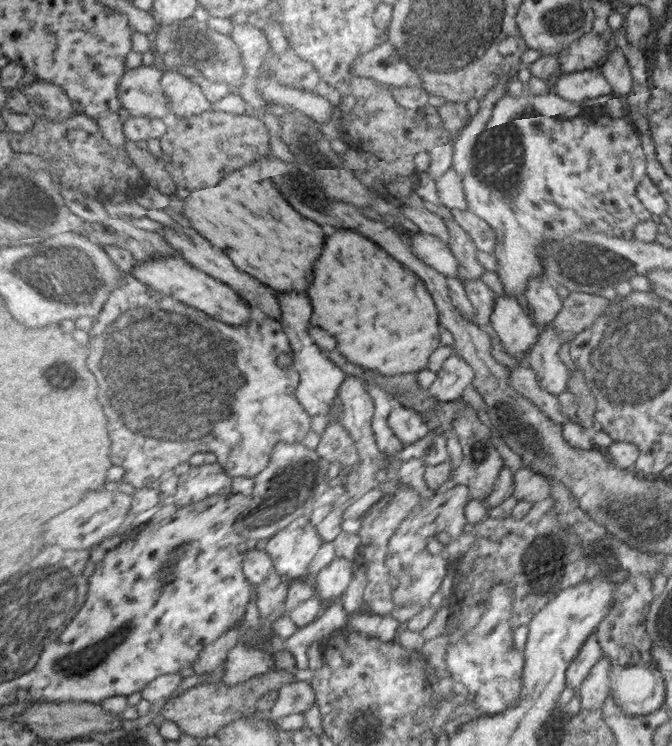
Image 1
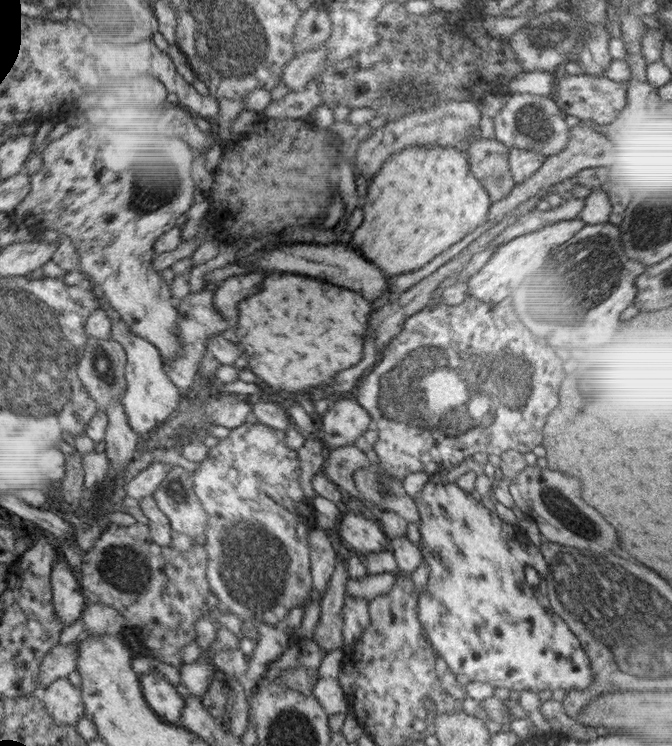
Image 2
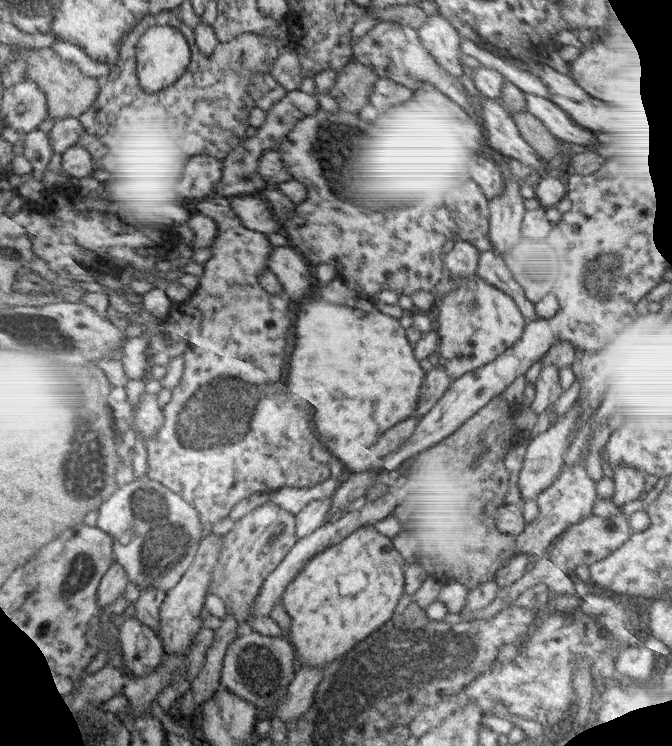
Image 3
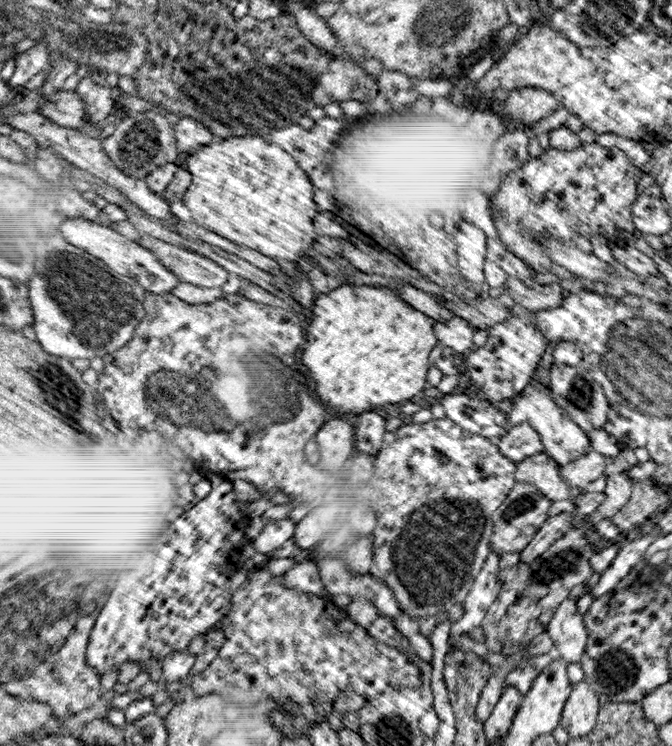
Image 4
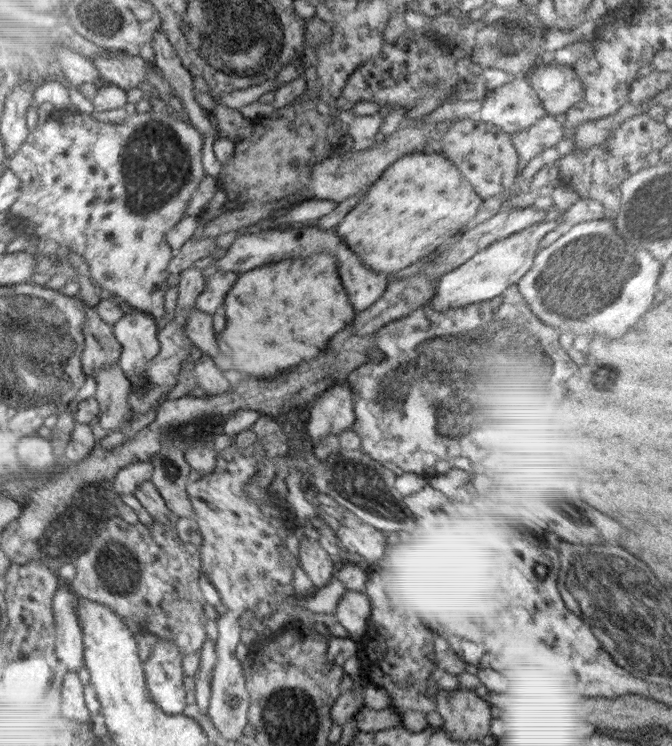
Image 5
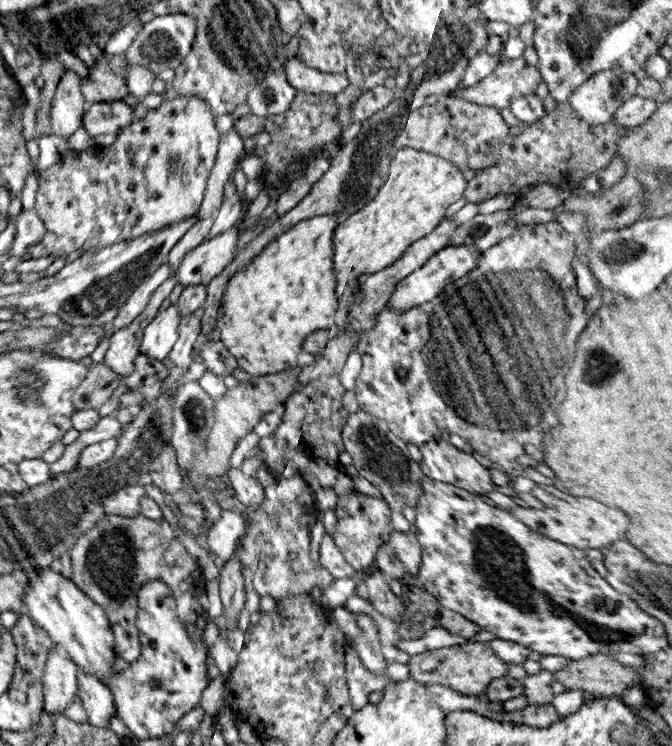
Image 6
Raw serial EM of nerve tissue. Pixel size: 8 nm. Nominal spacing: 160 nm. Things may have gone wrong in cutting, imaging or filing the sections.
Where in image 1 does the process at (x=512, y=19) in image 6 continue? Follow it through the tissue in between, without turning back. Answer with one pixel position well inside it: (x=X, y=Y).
(x=175, y=2)

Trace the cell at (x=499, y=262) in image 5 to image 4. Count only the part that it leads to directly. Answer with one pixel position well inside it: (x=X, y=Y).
(x=126, y=257)

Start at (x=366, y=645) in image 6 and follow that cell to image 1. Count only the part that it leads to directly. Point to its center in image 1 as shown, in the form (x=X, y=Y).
(x=297, y=698)

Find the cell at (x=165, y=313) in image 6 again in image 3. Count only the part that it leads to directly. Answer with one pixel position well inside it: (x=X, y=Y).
(x=506, y=213)

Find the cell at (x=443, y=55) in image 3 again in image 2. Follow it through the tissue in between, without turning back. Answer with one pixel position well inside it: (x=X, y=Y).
(x=60, y=661)

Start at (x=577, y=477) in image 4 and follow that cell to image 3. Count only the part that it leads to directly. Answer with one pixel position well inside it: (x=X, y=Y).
(x=488, y=176)

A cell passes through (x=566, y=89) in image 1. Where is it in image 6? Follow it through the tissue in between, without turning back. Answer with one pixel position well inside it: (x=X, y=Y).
(x=99, y=119)

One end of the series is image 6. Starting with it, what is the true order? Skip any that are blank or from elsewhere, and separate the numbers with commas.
6, 1, 5, 2, 4, 3

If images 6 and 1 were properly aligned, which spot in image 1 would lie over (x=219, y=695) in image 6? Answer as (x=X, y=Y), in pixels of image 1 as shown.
(x=434, y=672)

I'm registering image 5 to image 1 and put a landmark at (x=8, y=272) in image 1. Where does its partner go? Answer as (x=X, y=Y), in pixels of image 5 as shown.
(x=649, y=268)

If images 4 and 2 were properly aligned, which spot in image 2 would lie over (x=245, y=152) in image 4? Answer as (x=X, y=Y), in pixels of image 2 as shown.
(x=424, y=147)

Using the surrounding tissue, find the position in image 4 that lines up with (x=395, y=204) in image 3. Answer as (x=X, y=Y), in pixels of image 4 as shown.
(x=460, y=489)

